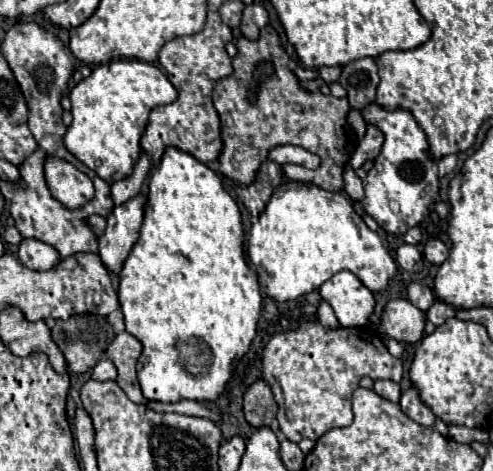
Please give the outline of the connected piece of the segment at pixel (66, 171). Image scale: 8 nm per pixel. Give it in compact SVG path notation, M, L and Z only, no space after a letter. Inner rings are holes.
M49 158L45 164L45 176L53 196L67 208L83 206L93 198L93 182L75 166L63 160Z

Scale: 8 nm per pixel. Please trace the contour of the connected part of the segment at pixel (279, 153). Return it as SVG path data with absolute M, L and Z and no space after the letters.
M277 146L269 152L269 160L277 162L277 164L299 164L299 166L305 166L305 168L319 168L319 156L317 154L311 154L307 152L305 148L299 148L299 146Z

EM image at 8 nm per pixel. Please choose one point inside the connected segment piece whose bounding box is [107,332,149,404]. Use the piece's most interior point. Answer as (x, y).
(125, 350)

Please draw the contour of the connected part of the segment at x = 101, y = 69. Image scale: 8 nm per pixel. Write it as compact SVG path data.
M113 60L107 66L97 66L91 76L81 80L71 92L73 122L63 136L67 150L91 168L105 182L123 180L133 170L141 154L141 134L147 126L147 116L155 106L171 104L177 90L165 72L143 60Z

